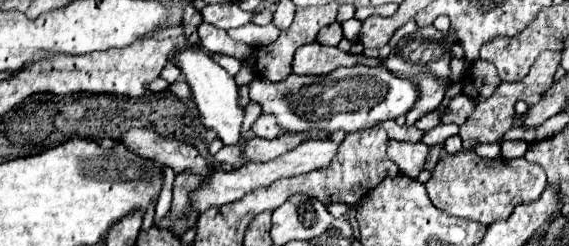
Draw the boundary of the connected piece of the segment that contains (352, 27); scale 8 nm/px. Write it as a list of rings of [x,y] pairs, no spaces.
[[[349,19],[343,23],[343,35],[349,39],[349,41],[357,41],[357,35],[359,35],[359,29],[361,29],[361,21],[357,19]]]

